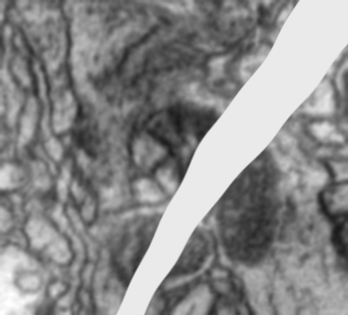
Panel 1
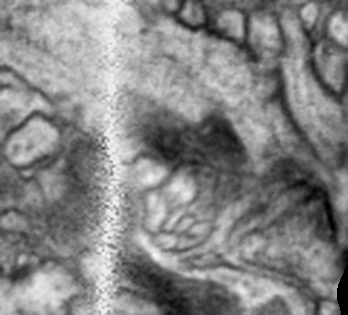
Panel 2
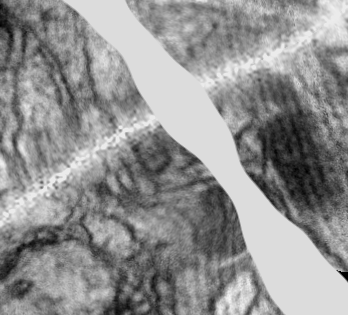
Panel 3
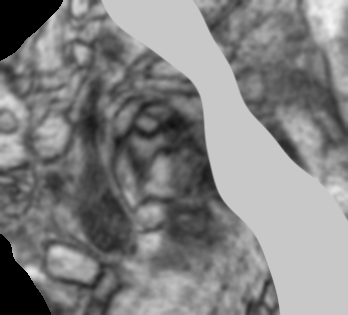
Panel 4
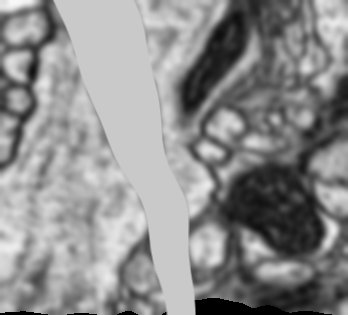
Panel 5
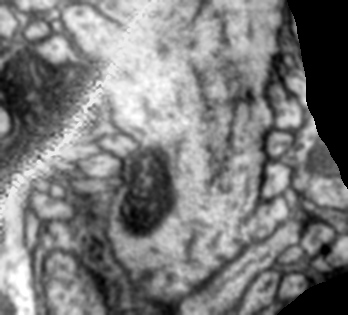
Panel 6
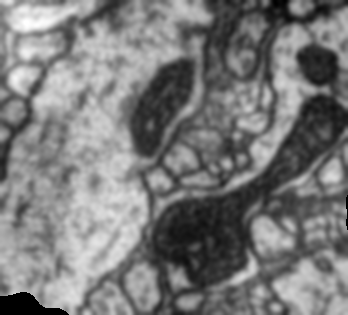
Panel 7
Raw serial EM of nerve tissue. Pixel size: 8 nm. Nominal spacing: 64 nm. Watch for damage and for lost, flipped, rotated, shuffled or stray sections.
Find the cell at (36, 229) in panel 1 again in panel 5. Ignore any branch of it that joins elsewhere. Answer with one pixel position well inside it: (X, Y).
(337, 201)

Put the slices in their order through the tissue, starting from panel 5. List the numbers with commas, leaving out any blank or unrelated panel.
5, 7, 6, 2, 4, 3, 1

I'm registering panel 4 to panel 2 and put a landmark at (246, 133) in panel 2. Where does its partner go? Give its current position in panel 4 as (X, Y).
(295, 130)

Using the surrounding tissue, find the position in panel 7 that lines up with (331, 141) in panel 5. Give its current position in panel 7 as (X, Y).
(273, 191)

